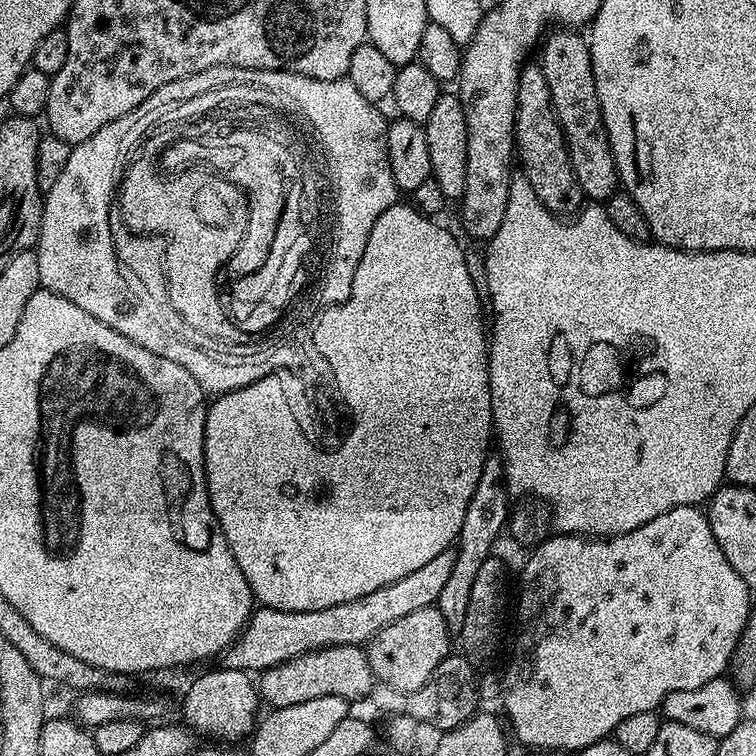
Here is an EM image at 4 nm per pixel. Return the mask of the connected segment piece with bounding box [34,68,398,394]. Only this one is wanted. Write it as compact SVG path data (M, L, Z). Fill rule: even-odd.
M211 68L210 70L202 70L198 74L190 74L186 78L178 78L174 82L154 90L154 94L150 94L150 98L146 98L146 102L142 102L134 110L130 110L130 114L122 114L122 118L114 118L114 122L102 126L102 130L98 130L98 134L90 134L90 138L86 138L86 142L73 147L70 159L67 160L66 167L62 169L62 175L55 180L54 186L50 186L50 190L44 196L40 238L34 245L34 251L38 258L40 287L74 302L74 306L86 310L86 314L98 318L98 322L106 322L106 326L118 330L118 334L130 338L130 342L138 342L138 346L150 350L150 354L170 358L170 362L175 362L176 365L182 366L182 370L187 370L206 394L233 392L242 386L253 384L258 378L266 378L277 366L285 363L284 340L291 338L292 328L307 325L309 321L305 316L292 316L292 312L284 312L284 308L292 308L292 304L276 304L276 308L280 308L280 312L276 312L276 316L272 316L272 320L264 320L264 324L260 324L260 328L256 328L256 324L248 324L248 320L244 320L244 324L224 324L224 336L212 336L212 332L204 332L204 328L196 328L196 324L188 324L188 316L184 316L184 312L180 312L180 308L176 308L176 304L172 304L172 288L168 288L168 244L164 244L164 240L156 240L156 236L160 236L160 232L148 232L148 228L132 228L132 224L128 224L128 220L124 220L124 216L120 216L120 244L116 244L116 228L112 228L112 212L120 212L120 196L124 196L124 184L128 184L128 172L132 172L132 168L128 168L128 164L132 164L132 156L140 156L140 136L144 136L144 128L148 128L148 124L172 124L172 128L176 128L176 124L184 124L184 132L204 132L204 128L208 128L208 124L212 124L212 120L216 120L216 116L212 116L212 112L220 112L220 108L228 108L228 104L248 104L248 100L252 100L252 104L272 104L272 100L280 100L280 108L284 108L284 132L312 132L312 172L316 172L316 180L324 180L324 184L320 184L320 188L324 188L324 200L328 200L328 192L336 192L336 236L332 236L332 228L328 228L328 244L332 244L332 252L328 252L328 244L324 244L324 240L316 240L316 244L320 244L320 252L316 252L316 248L312 248L312 256L304 256L304 248L308 248L308 232L300 232L300 244L296 244L296 240L292 240L292 216L288 216L288 224L284 224L284 208L280 208L280 224L276 224L276 220L272 220L272 228L256 228L256 236L264 236L264 240L248 240L248 244L244 244L244 248L260 248L260 244L276 244L276 240L288 240L288 248L284 248L284 256L276 256L276 248L272 248L272 252L256 252L256 256L252 256L252 252L248 252L248 256L240 256L240 252L236 252L236 268L232 268L232 252L228 252L228 260L224 260L224 272L216 272L216 276L212 276L212 280L220 280L220 276L228 276L228 280L244 280L244 284L248 284L248 280L272 280L272 284L276 284L276 268L280 268L280 272L288 272L288 268L304 268L304 260L312 260L312 264L316 264L316 268L312 268L312 276L316 276L316 288L318 289L318 291L312 292L312 296L316 296L316 300L320 300L320 305L324 308L337 303L338 296L328 292L332 280L337 280L345 289L354 286L354 273L358 270L358 262L362 262L362 250L366 250L366 238L370 234L370 230L374 230L374 222L378 222L380 215L386 210L390 210L390 206L394 206L398 202L398 189L388 161L388 124L386 119L384 120L383 114L379 112L381 109L377 105L371 104L366 98L362 98L362 94L358 94L358 90L354 90L354 86L346 78L319 80L293 72L263 72L257 68ZM320 256L328 256L328 260L324 260L324 264L320 264Z

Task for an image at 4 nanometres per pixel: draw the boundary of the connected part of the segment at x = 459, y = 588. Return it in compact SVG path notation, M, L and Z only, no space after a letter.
M489 455L488 461L482 466L482 474L478 476L478 486L474 490L474 498L468 500L466 506L466 518L462 518L462 530L454 545L456 557L454 558L454 570L450 573L450 579L446 586L442 586L442 594L438 594L435 608L446 618L448 631L458 634L466 622L466 606L470 606L470 589L474 587L474 577L478 575L478 569L482 562L493 555L496 539L500 532L505 531L510 519L510 493L504 483L504 461L499 455Z

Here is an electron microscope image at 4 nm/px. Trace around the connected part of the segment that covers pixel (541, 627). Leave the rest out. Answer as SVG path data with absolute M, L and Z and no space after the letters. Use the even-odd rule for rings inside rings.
M678 506L674 510L666 510L666 514L658 514L654 522L646 522L646 526L638 526L638 530L630 530L621 536L593 538L575 534L552 534L541 539L531 549L528 561L524 564L524 573L520 576L520 601L516 604L516 620L520 623L520 633L513 646L512 661L504 672L504 681L500 684L500 692L504 695L504 712L516 731L516 736L524 744L532 748L557 748L560 752L579 753L580 749L609 739L615 733L618 722L630 718L630 714L656 712L666 698L666 694L674 694L674 690L698 690L698 686L706 686L706 682L721 679L729 671L736 643L748 621L748 613L753 611L753 593L738 578L734 566L726 562L726 554L718 546L714 538L714 530L710 530L707 515L696 506Z

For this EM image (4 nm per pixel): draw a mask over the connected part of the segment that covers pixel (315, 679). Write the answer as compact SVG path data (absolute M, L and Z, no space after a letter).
M343 644L340 647L328 647L312 649L305 655L298 658L285 660L279 666L267 668L259 675L260 692L259 697L269 703L272 708L285 708L286 706L298 705L299 702L308 702L313 698L324 696L342 697L343 700L355 702L355 700L365 699L371 692L374 677L370 670L367 653L359 646L354 644Z

